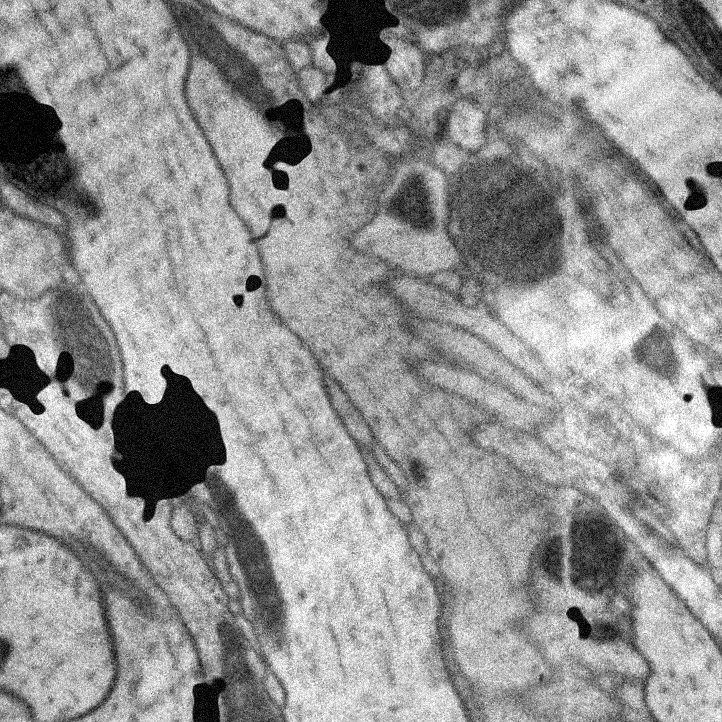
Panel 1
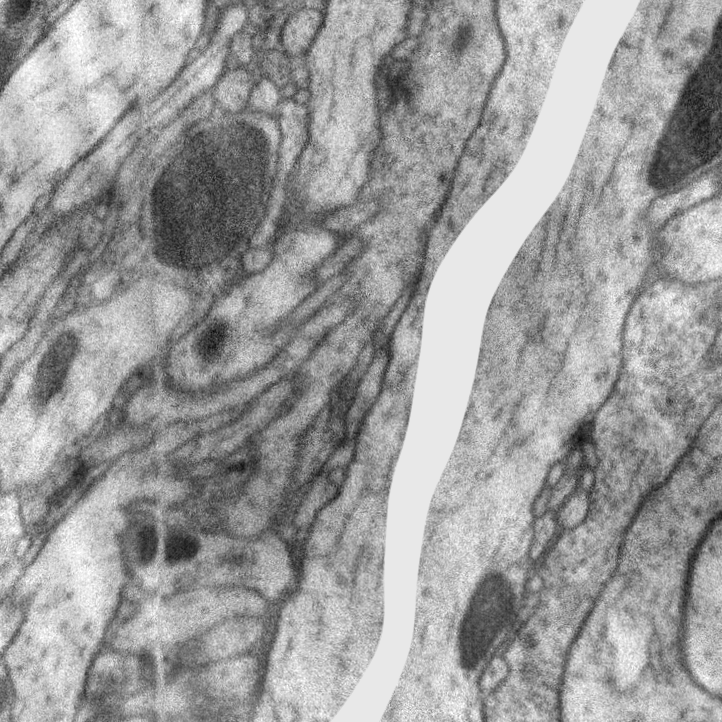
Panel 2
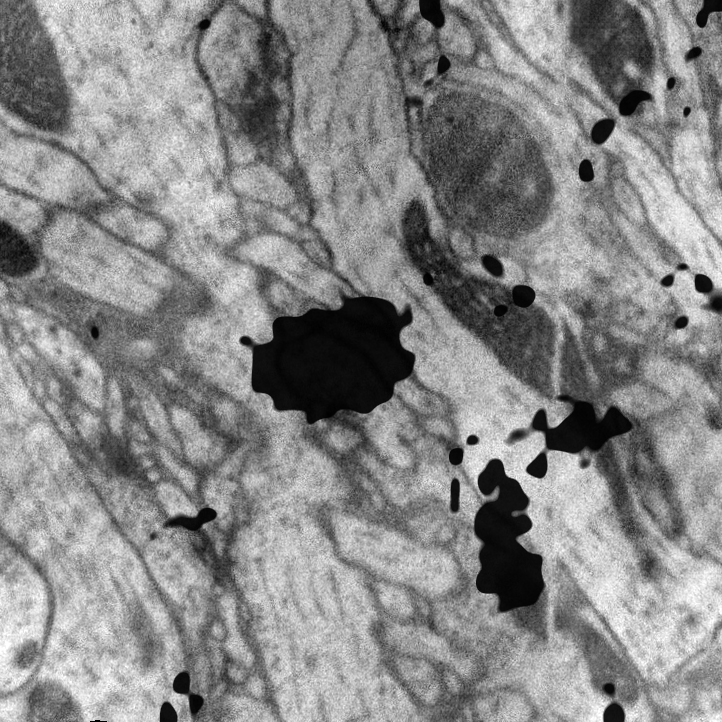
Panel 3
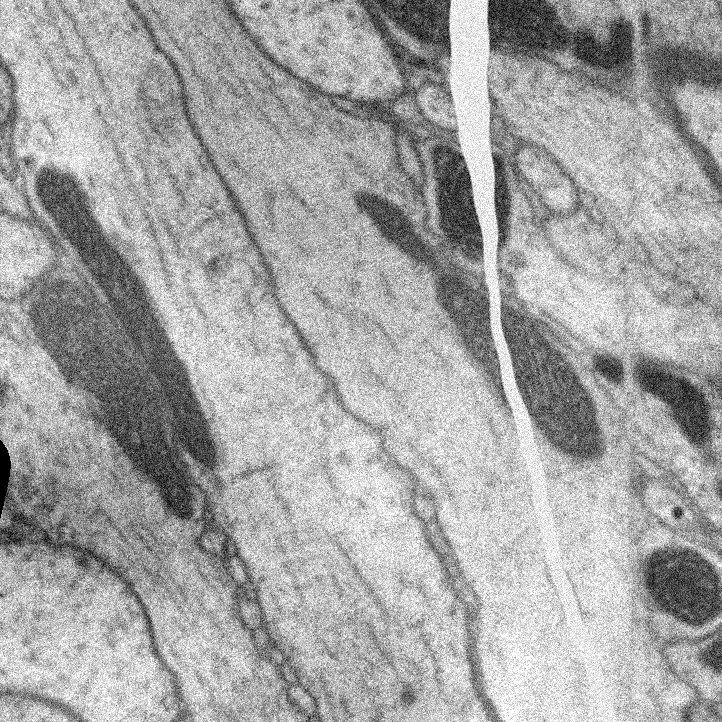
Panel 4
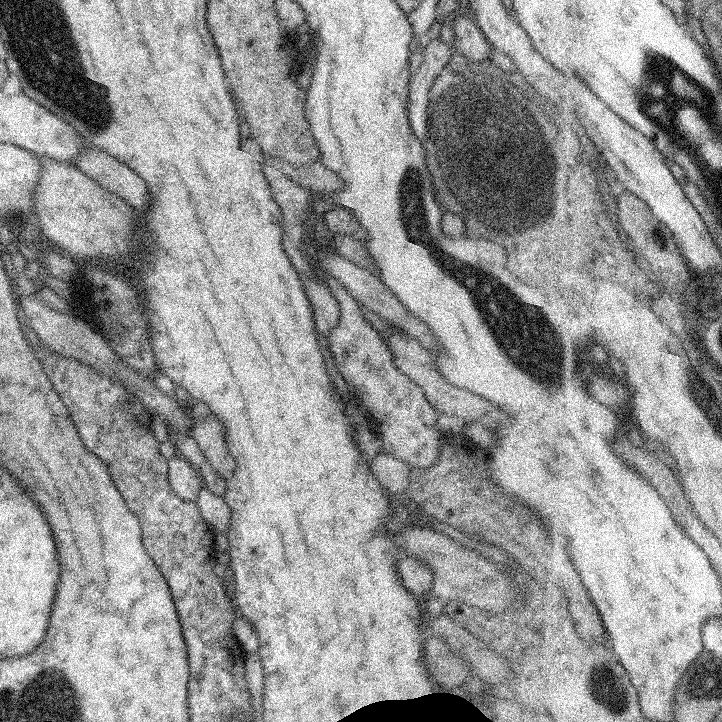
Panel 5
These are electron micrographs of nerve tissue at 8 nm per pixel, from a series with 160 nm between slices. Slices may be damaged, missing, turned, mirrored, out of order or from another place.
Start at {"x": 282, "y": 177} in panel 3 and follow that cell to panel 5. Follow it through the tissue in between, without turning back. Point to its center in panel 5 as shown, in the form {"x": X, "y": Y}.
{"x": 322, "y": 181}

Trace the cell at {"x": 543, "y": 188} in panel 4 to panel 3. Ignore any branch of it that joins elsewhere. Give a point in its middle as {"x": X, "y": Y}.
{"x": 452, "y": 36}

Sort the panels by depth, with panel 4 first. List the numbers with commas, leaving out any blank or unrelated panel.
4, 1, 2, 5, 3

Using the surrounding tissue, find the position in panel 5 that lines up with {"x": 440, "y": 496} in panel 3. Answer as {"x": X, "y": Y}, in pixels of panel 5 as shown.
{"x": 444, "y": 492}

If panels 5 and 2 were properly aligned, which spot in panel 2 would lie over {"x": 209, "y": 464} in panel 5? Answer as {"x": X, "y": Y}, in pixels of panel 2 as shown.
{"x": 546, "y": 507}

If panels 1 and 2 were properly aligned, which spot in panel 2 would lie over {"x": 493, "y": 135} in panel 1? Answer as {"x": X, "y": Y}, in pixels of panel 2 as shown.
{"x": 214, "y": 117}

